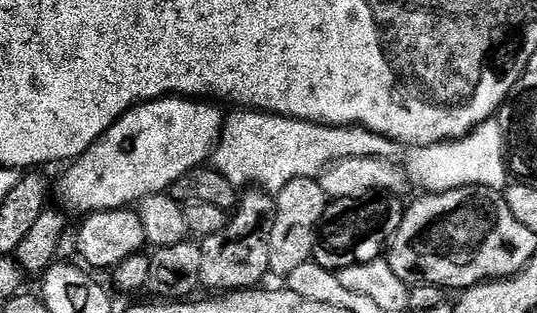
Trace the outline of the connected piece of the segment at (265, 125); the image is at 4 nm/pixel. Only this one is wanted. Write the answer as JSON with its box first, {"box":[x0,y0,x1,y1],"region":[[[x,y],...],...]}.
{"box":[211,111,399,195],"region":[[[233,111],[225,119],[221,137],[211,158],[212,168],[238,187],[264,189],[276,195],[291,179],[320,178],[328,165],[343,159],[360,157],[396,158],[399,146],[355,125],[317,125],[314,121],[300,121],[294,117],[280,117],[277,113],[260,111]]]}

